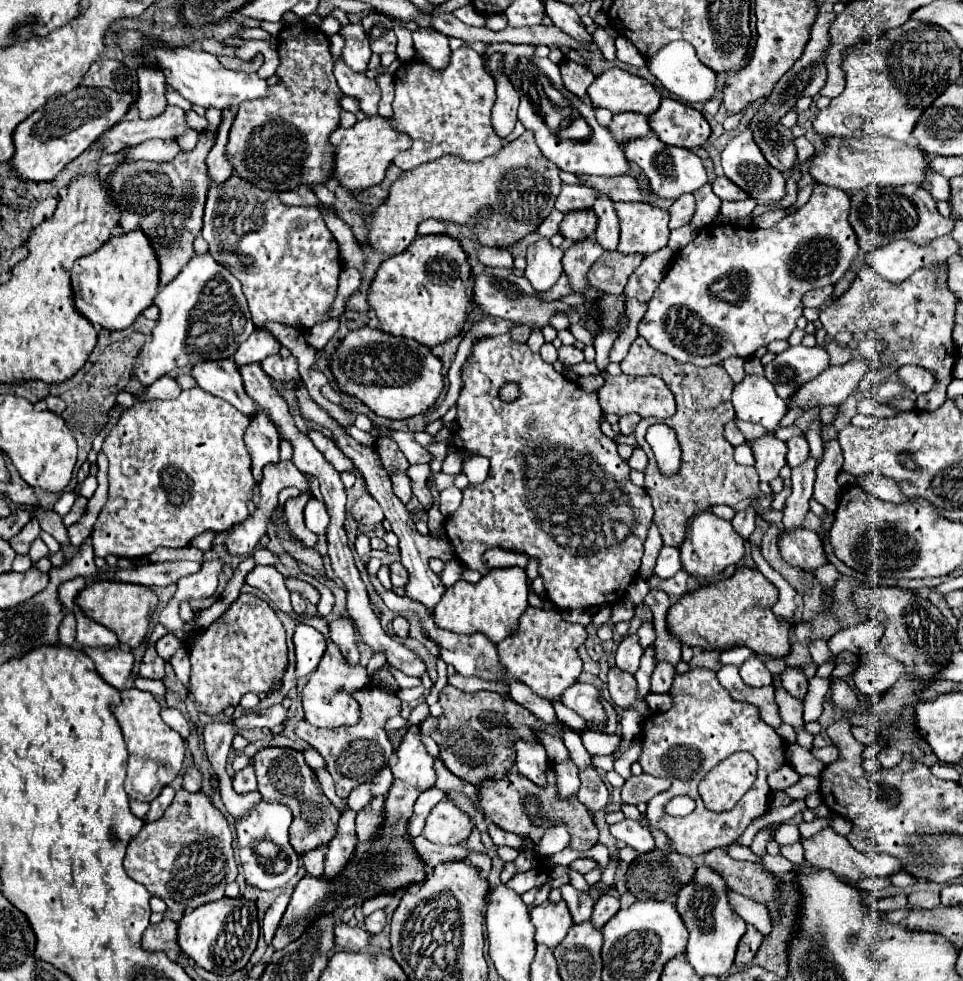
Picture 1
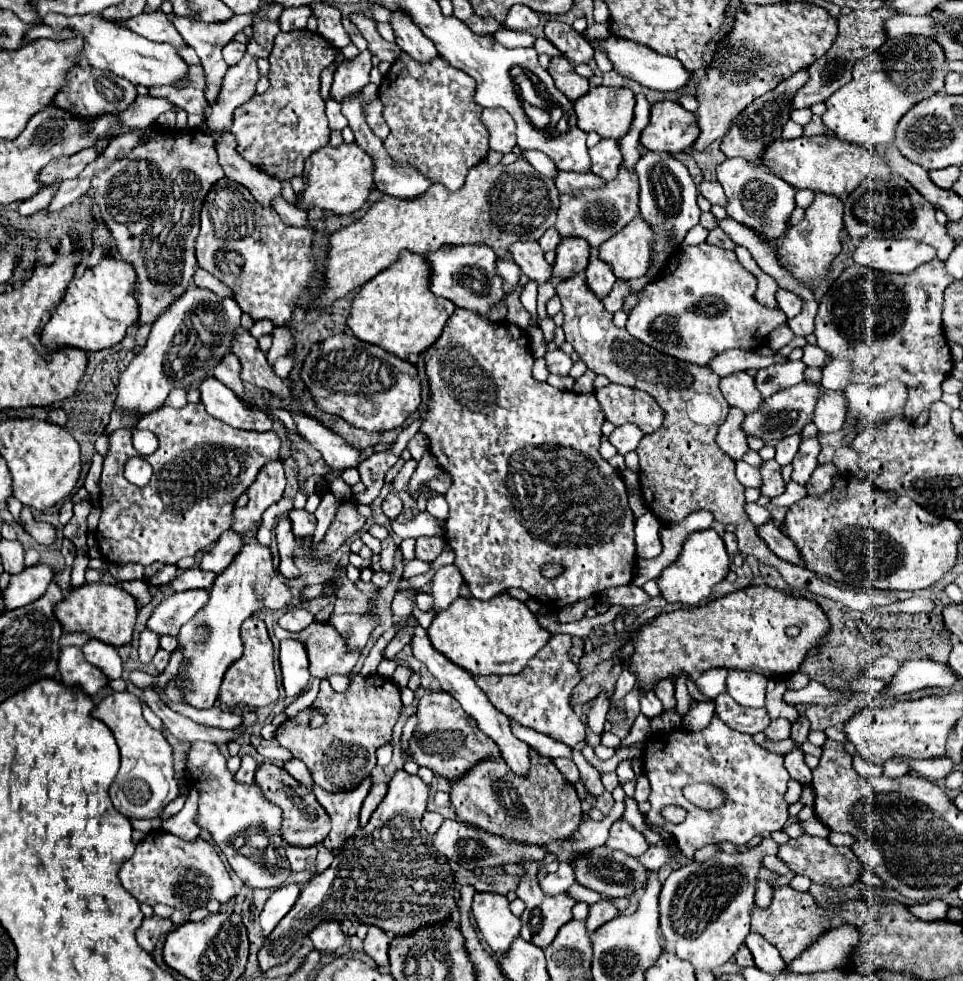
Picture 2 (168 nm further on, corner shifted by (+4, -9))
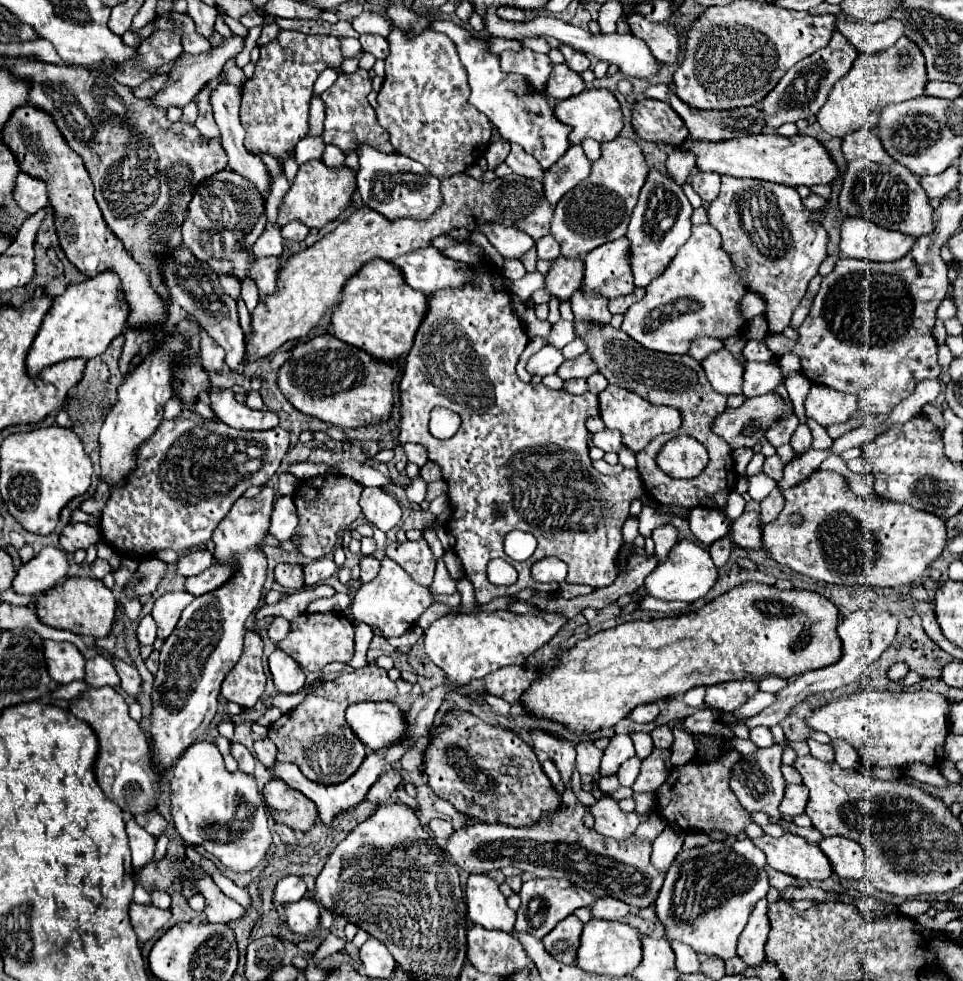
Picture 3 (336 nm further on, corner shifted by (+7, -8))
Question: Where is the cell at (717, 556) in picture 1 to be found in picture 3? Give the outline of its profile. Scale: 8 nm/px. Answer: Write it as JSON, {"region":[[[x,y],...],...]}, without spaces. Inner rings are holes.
{"region":[[[681,540],[673,546],[673,550],[669,552],[669,558],[657,564],[657,568],[645,578],[645,588],[649,596],[659,600],[695,602],[713,588],[713,584],[717,582],[717,574],[719,574],[719,568],[711,560],[709,550],[705,546],[701,546],[695,540]]]}

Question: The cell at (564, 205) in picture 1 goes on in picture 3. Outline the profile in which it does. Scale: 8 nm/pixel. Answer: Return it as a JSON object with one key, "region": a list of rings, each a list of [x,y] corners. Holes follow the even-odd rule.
{"region":[[[615,138],[601,144],[601,158],[593,162],[593,178],[587,178],[569,190],[555,206],[551,234],[561,244],[561,254],[569,258],[583,258],[593,248],[625,236],[647,172],[649,166],[645,164],[637,142],[629,138]]]}

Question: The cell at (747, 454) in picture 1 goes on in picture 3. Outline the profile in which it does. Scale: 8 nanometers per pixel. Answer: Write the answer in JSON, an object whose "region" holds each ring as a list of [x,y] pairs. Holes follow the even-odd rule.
{"region":[[[743,474],[743,478],[747,480],[747,484],[749,484],[749,496],[755,502],[761,502],[775,488],[775,482],[769,476],[765,476],[765,474],[755,474],[755,476]]]}

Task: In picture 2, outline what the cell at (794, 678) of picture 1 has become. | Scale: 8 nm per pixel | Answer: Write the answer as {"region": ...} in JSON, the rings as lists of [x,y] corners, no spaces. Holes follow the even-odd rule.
{"region":[[[802,719],[802,721],[796,721],[792,725],[792,731],[790,731],[790,739],[796,743],[796,747],[800,747],[806,739],[808,739],[808,721]]]}

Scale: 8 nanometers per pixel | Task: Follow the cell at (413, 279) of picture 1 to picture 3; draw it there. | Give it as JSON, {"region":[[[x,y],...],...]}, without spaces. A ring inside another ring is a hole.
{"region":[[[377,258],[365,264],[345,284],[341,302],[331,318],[331,326],[339,340],[365,350],[373,358],[389,362],[407,354],[407,350],[413,346],[417,326],[421,326],[421,318],[425,316],[427,308],[429,296],[405,286],[405,278],[401,278],[401,270],[397,270],[393,262]]]}

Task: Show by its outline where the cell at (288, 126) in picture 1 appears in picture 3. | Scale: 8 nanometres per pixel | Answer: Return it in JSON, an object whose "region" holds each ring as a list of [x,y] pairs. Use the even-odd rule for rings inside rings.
{"region":[[[283,30],[275,40],[261,46],[255,76],[243,84],[241,98],[241,124],[247,132],[247,150],[253,154],[269,154],[281,162],[289,160],[295,144],[309,134],[309,102],[317,76],[325,68],[337,68],[341,62],[343,56],[335,36],[309,36]]]}

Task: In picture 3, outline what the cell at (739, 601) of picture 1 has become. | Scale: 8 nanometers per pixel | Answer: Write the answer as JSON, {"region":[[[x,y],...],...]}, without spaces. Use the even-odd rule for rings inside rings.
{"region":[[[745,582],[735,586],[733,590],[717,596],[715,600],[711,600],[709,604],[705,604],[701,610],[697,612],[687,612],[681,616],[671,616],[671,618],[655,618],[655,620],[635,620],[635,622],[625,622],[619,624],[615,628],[603,630],[599,634],[589,636],[587,640],[577,642],[577,646],[573,646],[567,654],[563,654],[561,664],[557,668],[553,668],[551,674],[541,676],[529,690],[525,690],[523,694],[523,706],[537,714],[537,716],[545,716],[545,718],[553,718],[559,720],[563,724],[567,724],[571,730],[577,732],[595,732],[601,730],[605,726],[615,726],[621,718],[625,718],[637,704],[647,704],[647,702],[657,702],[661,698],[669,698],[675,694],[683,694],[689,688],[695,686],[711,686],[717,682],[727,682],[727,680],[743,680],[743,678],[753,678],[753,680],[763,680],[767,676],[779,676],[779,678],[793,678],[799,676],[803,672],[809,670],[817,670],[817,668],[825,668],[831,662],[837,662],[841,656],[841,640],[837,636],[837,608],[821,594],[817,592],[805,592],[805,590],[779,590],[775,586],[767,586],[767,584],[759,584],[759,582]]]}

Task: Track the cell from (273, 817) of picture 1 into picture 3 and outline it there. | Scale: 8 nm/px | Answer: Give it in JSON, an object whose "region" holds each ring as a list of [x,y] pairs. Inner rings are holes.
{"region":[[[193,742],[173,764],[171,812],[175,828],[187,844],[203,846],[233,872],[251,872],[273,848],[269,818],[255,776],[229,772],[213,742]]]}

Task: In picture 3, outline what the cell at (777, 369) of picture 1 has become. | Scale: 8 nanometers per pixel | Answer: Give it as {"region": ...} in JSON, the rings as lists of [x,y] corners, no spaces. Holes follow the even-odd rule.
{"region":[[[747,362],[743,378],[743,394],[747,398],[773,392],[783,380],[781,368],[773,362]]]}

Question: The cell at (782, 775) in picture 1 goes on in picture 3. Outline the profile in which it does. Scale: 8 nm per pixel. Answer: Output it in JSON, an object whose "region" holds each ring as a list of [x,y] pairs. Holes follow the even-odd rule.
{"region":[[[787,784],[785,786],[785,796],[783,796],[783,802],[779,806],[781,814],[785,818],[791,818],[795,814],[801,814],[805,812],[805,806],[807,806],[807,790],[803,784]]]}

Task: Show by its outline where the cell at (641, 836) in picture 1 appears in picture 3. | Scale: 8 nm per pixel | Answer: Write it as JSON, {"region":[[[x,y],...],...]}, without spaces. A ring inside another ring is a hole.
{"region":[[[603,796],[597,804],[589,808],[595,816],[595,830],[603,836],[623,840],[631,838],[639,826],[639,816],[635,812],[625,814],[619,810],[617,802],[611,796]]]}

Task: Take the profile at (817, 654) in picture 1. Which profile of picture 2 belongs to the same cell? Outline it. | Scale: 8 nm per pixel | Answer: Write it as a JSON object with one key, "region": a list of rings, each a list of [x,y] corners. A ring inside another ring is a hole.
{"region":[[[878,657],[870,669],[864,671],[864,677],[878,677],[878,679],[892,679],[900,669],[900,661],[892,657]]]}

